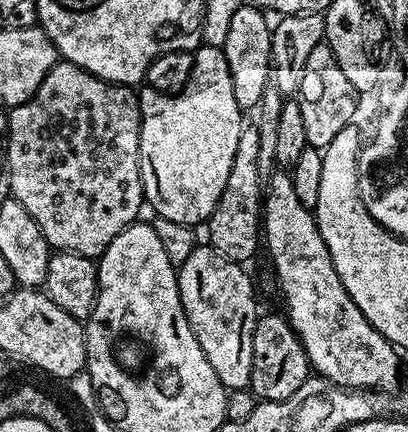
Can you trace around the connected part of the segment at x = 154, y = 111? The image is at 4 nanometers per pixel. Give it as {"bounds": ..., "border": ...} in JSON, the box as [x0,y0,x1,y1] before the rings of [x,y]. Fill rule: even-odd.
{"bounds":[139,45,242,228],"border":[[[201,45],[194,54],[194,68],[190,72],[190,80],[181,94],[160,94],[157,90],[144,88],[139,91],[140,99],[140,175],[144,185],[144,200],[150,207],[156,209],[155,213],[166,220],[174,220],[174,224],[182,224],[193,228],[207,223],[218,204],[218,196],[222,196],[222,188],[226,188],[226,180],[230,176],[230,168],[234,164],[234,151],[238,149],[238,136],[242,129],[242,111],[238,100],[234,100],[234,84],[230,80],[230,68],[226,68],[226,56],[223,49],[218,46]]]}

